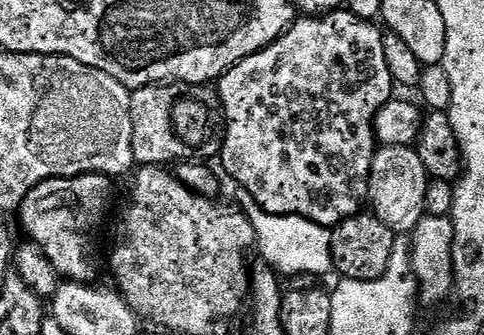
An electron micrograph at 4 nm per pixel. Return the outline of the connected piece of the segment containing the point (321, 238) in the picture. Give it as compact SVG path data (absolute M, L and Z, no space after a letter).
M238 188L236 192L236 204L242 213L247 214L257 232L259 253L261 249L262 255L274 265L270 266L278 274L301 277L304 273L325 273L333 269L333 234L326 226L311 223L311 219L268 213L255 203L255 195L251 195L251 191Z

